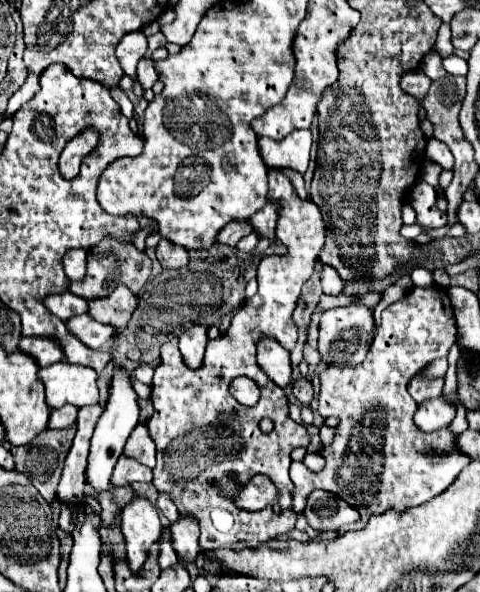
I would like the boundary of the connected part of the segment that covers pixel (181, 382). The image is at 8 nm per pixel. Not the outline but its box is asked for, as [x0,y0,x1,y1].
[147,169,325,549]

